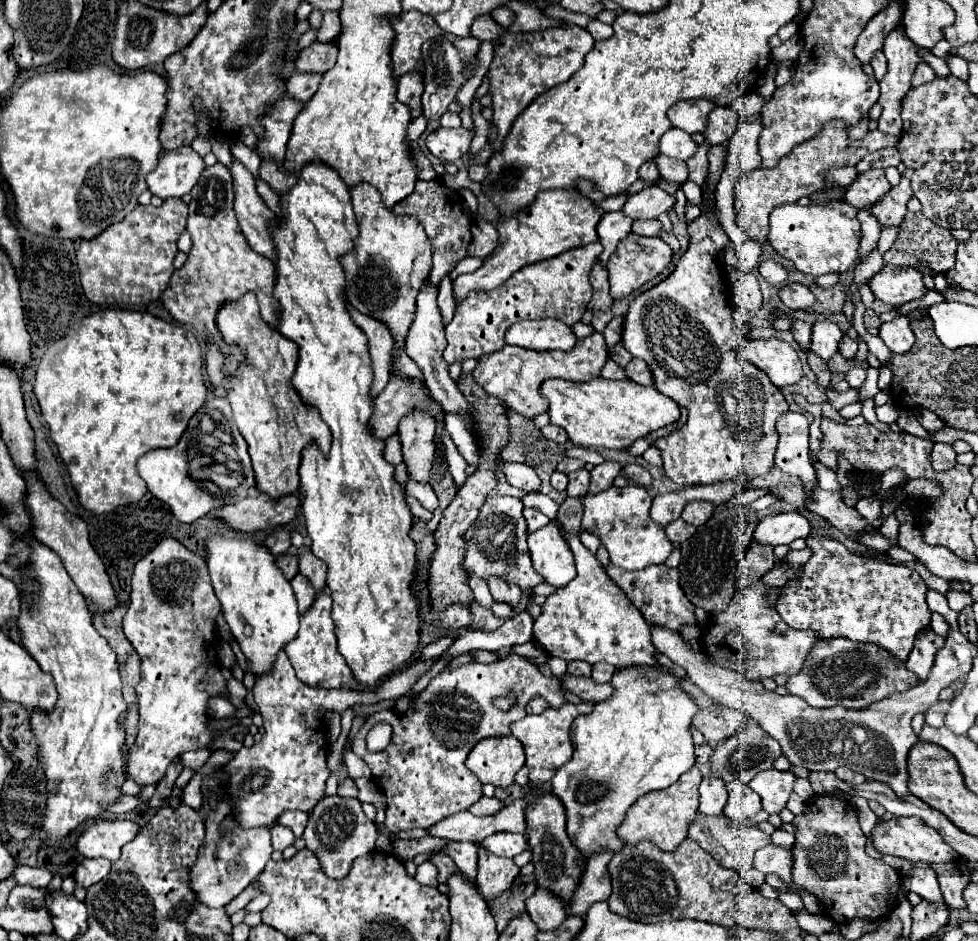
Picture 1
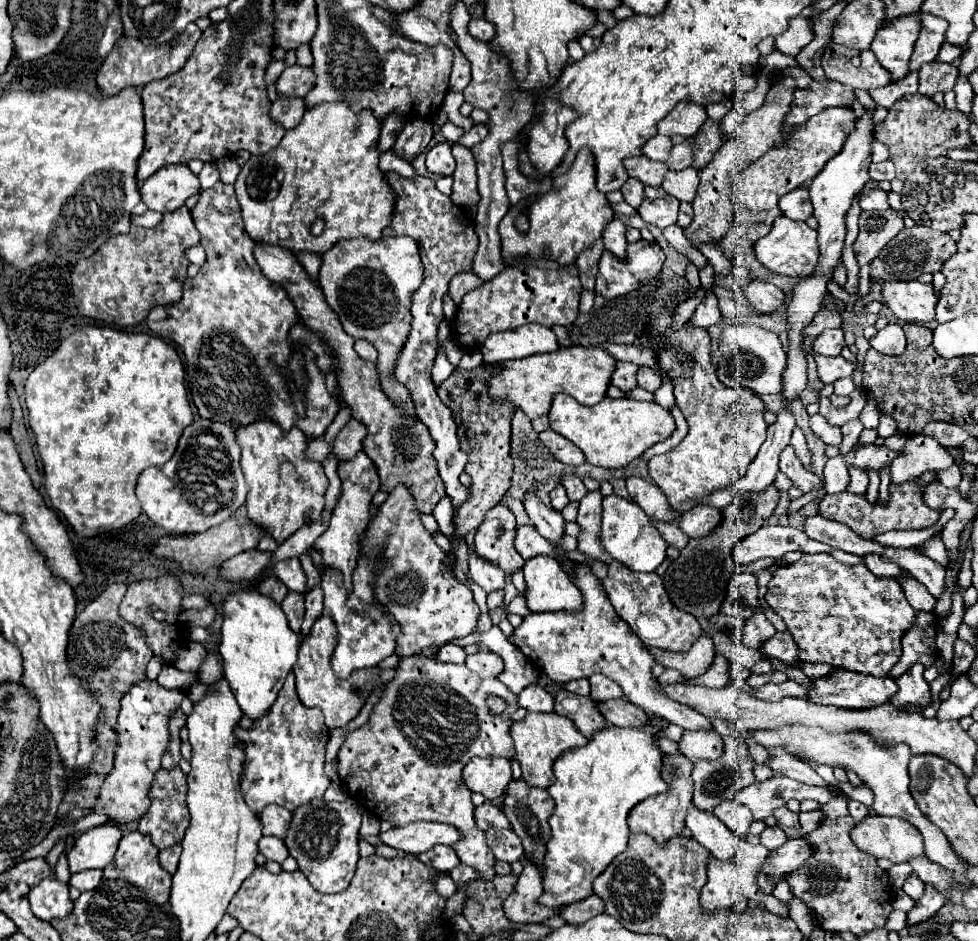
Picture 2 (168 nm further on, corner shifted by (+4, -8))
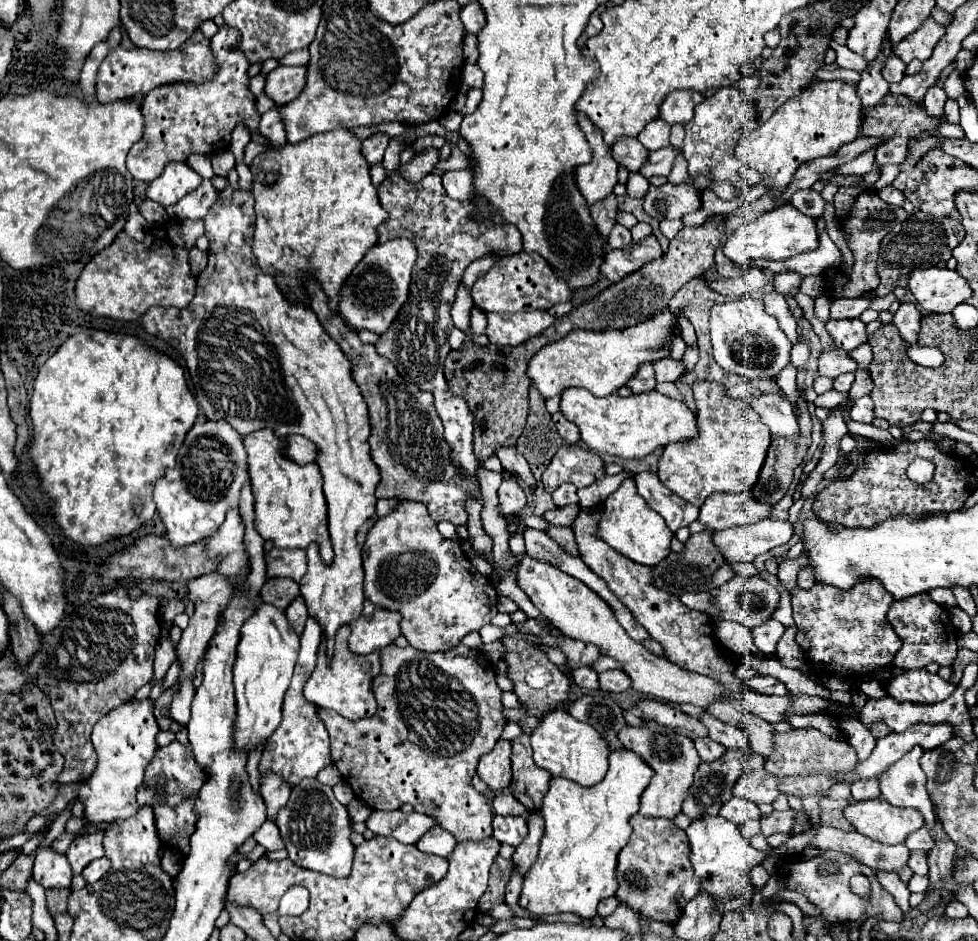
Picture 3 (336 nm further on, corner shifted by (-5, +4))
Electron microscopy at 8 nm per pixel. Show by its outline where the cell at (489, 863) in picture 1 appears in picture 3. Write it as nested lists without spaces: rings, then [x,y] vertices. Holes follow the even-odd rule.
[[[390,644],[380,650],[382,672],[374,678],[374,694],[378,700],[374,716],[348,720],[326,708],[318,710],[318,716],[330,732],[332,762],[356,798],[362,798],[372,810],[398,810],[400,804],[412,804],[416,812],[434,816],[458,842],[480,842],[492,836],[492,808],[488,800],[474,790],[472,778],[478,758],[494,748],[508,722],[502,712],[502,690],[496,684],[496,672],[490,662],[482,662],[474,654],[478,654],[478,650],[470,650],[464,644],[434,654],[412,646],[398,648]]]

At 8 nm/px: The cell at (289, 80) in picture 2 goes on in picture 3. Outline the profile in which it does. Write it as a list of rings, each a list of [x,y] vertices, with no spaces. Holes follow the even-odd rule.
[[[278,66],[266,78],[266,94],[276,104],[288,104],[306,86],[306,66]]]

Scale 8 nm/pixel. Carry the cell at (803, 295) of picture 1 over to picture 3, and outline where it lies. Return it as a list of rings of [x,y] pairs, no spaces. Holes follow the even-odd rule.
[[[748,268],[742,276],[738,278],[722,278],[722,280],[712,280],[708,282],[712,290],[738,298],[744,294],[752,294],[752,292],[762,292],[764,286],[768,284],[768,276],[764,274],[762,268]]]

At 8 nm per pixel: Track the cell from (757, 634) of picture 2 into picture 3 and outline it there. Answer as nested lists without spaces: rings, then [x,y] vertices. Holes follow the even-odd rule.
[[[768,620],[766,624],[756,626],[752,630],[752,634],[754,634],[754,640],[756,640],[760,654],[772,654],[776,650],[776,644],[778,644],[782,632],[784,632],[784,626],[776,620]]]

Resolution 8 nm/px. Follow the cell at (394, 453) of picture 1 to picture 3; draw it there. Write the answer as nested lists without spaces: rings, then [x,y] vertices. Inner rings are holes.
[[[230,184],[220,192],[218,200],[210,206],[206,218],[204,218],[204,224],[206,224],[206,238],[210,240],[210,250],[208,250],[208,266],[204,268],[204,272],[198,276],[198,288],[196,288],[196,296],[194,300],[186,306],[186,308],[162,308],[162,306],[154,306],[150,308],[150,312],[146,312],[142,316],[142,326],[150,332],[150,334],[156,334],[164,340],[170,340],[174,342],[176,340],[176,346],[186,362],[186,368],[192,376],[192,384],[196,388],[196,400],[200,404],[200,408],[204,410],[204,414],[210,418],[210,420],[226,420],[232,428],[236,428],[242,436],[254,432],[254,430],[260,430],[260,428],[272,428],[276,432],[276,436],[286,436],[286,432],[296,432],[296,434],[302,434],[306,438],[310,438],[314,444],[318,444],[320,452],[318,452],[318,458],[316,458],[316,464],[320,466],[320,472],[322,472],[322,478],[324,478],[324,494],[326,494],[326,502],[328,502],[328,530],[330,530],[330,536],[332,536],[332,546],[334,546],[334,558],[330,564],[326,564],[322,558],[320,558],[320,548],[318,544],[310,544],[308,546],[308,572],[306,576],[300,580],[300,594],[302,598],[306,600],[306,606],[308,606],[308,612],[310,616],[314,616],[316,620],[320,620],[322,624],[322,630],[326,634],[326,640],[328,640],[328,648],[332,652],[334,648],[334,634],[338,630],[338,626],[342,624],[350,624],[354,618],[360,616],[362,612],[362,602],[364,602],[364,570],[362,570],[362,546],[364,546],[364,540],[366,540],[366,534],[368,534],[368,528],[374,526],[376,522],[376,486],[380,482],[380,468],[374,464],[372,456],[370,456],[370,444],[368,444],[368,438],[370,438],[371,425],[370,416],[368,416],[368,404],[362,396],[362,390],[360,386],[354,382],[352,378],[352,364],[348,362],[346,354],[340,350],[340,346],[334,342],[334,338],[330,338],[330,334],[322,328],[318,316],[314,314],[314,310],[306,304],[302,304],[302,300],[290,300],[282,288],[278,286],[276,282],[276,276],[274,274],[264,274],[260,270],[260,266],[256,264],[256,256],[252,254],[252,236],[254,236],[254,196],[250,190],[244,190],[244,188],[232,188]]]

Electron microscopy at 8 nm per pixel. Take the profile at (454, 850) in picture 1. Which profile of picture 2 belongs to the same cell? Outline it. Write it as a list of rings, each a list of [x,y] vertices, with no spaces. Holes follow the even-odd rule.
[[[449,846],[431,848],[429,852],[419,854],[417,858],[419,858],[423,864],[431,864],[431,866],[437,868],[439,872],[449,872],[449,870],[453,870],[453,868],[459,864],[457,854],[455,854],[453,848],[449,848]]]

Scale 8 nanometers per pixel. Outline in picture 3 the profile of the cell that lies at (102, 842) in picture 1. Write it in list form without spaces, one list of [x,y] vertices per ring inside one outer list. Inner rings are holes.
[[[98,830],[94,834],[84,834],[72,840],[66,858],[72,866],[72,872],[78,876],[92,860],[102,858],[104,856],[104,848],[102,848],[102,840],[104,840],[104,830]]]

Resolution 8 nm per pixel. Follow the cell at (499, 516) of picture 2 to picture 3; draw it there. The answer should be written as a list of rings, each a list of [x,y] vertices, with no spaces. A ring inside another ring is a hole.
[[[504,474],[502,486],[498,490],[498,508],[500,508],[500,516],[506,520],[512,520],[514,514],[520,514],[522,508],[526,506],[526,494],[524,490],[518,486],[518,482],[514,482],[510,476]]]

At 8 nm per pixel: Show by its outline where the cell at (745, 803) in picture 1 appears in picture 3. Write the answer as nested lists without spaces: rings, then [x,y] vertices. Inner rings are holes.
[[[732,798],[732,800],[728,800],[724,806],[722,806],[722,810],[720,810],[720,816],[724,816],[724,818],[728,818],[728,820],[732,820],[734,824],[744,824],[744,822],[748,822],[748,820],[756,820],[756,818],[760,818],[760,810],[758,810],[758,806],[754,804],[754,802],[750,802],[750,800],[746,800],[746,798]]]

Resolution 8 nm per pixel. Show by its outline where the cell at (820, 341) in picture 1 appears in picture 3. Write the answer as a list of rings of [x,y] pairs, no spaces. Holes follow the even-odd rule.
[[[858,318],[854,320],[828,320],[826,330],[830,332],[832,340],[842,350],[854,350],[866,342],[866,324]]]

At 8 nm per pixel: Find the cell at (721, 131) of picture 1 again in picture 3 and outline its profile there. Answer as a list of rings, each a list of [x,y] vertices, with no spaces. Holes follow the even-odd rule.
[[[666,146],[666,148],[660,148],[656,152],[650,152],[650,160],[646,166],[642,166],[642,174],[646,178],[654,176],[654,174],[660,174],[660,176],[668,176],[672,166],[674,166],[674,160],[676,156],[680,156],[682,152],[676,148],[676,146]]]

